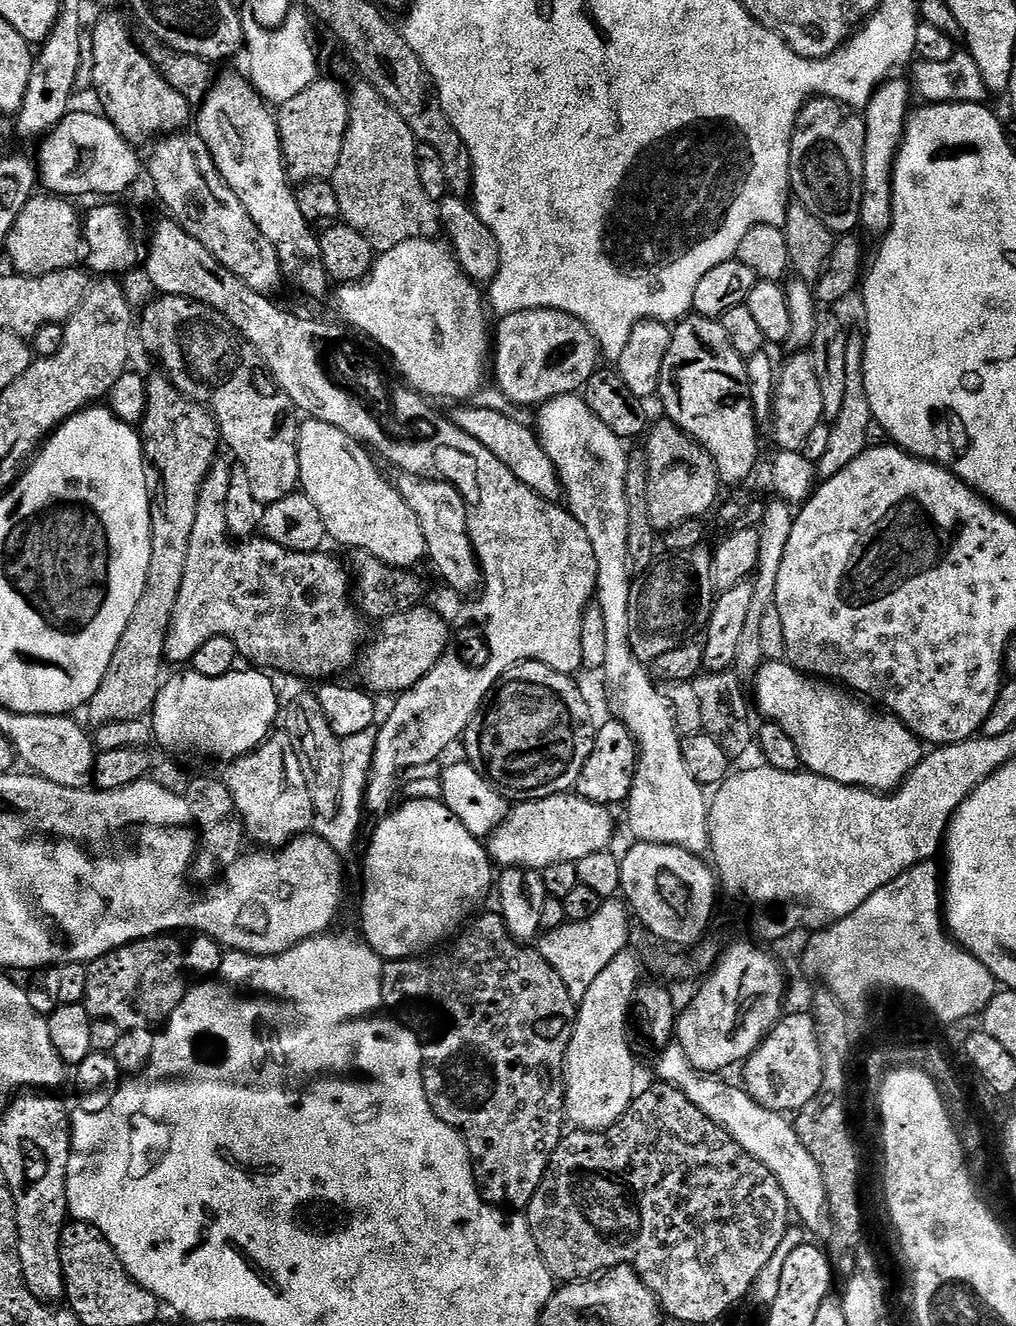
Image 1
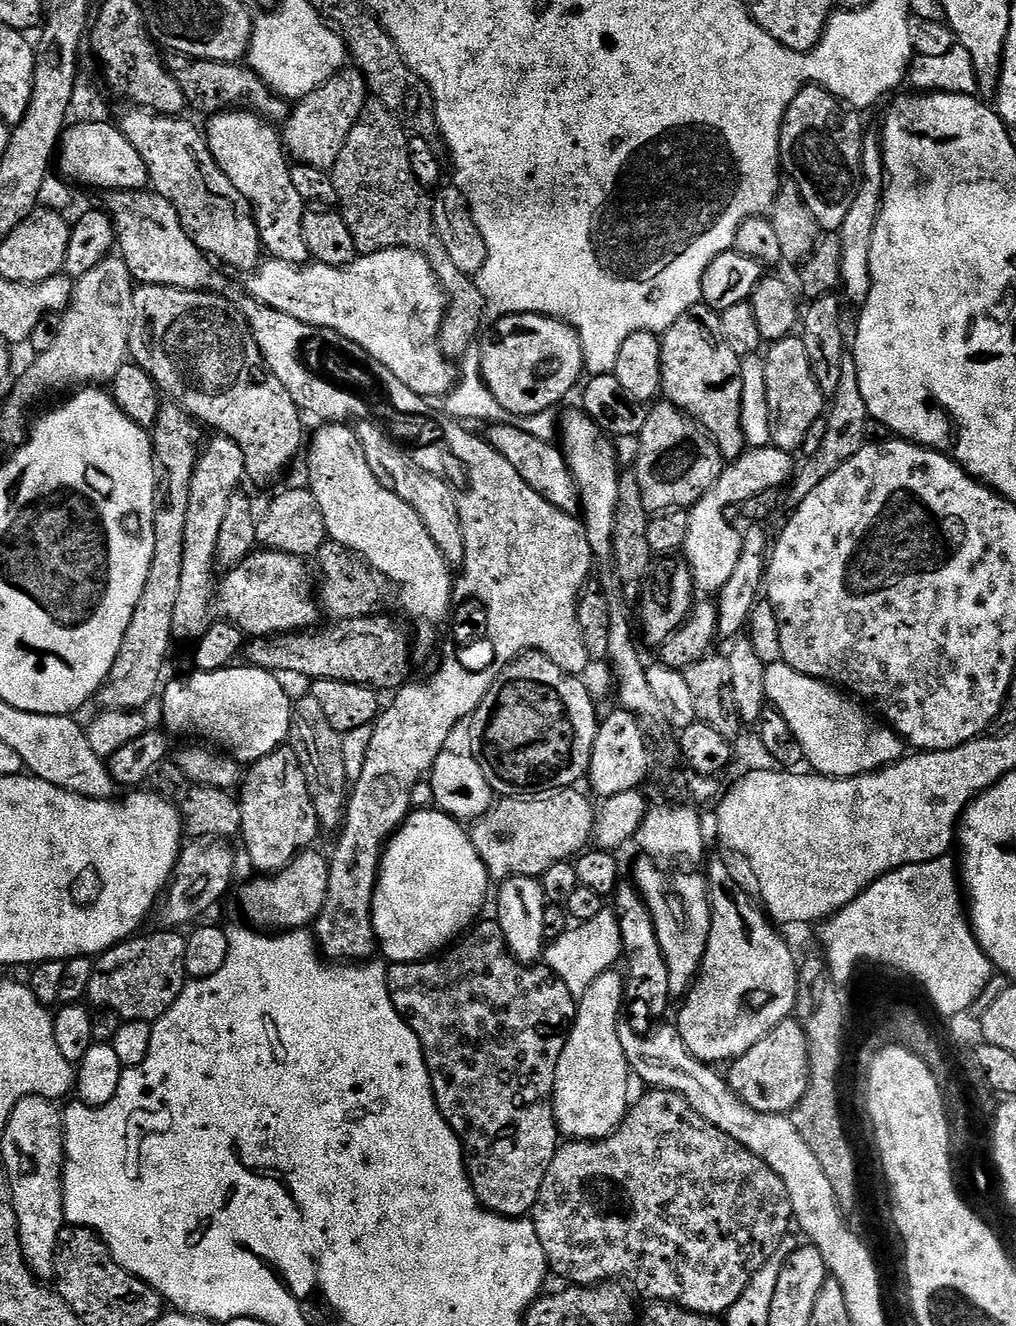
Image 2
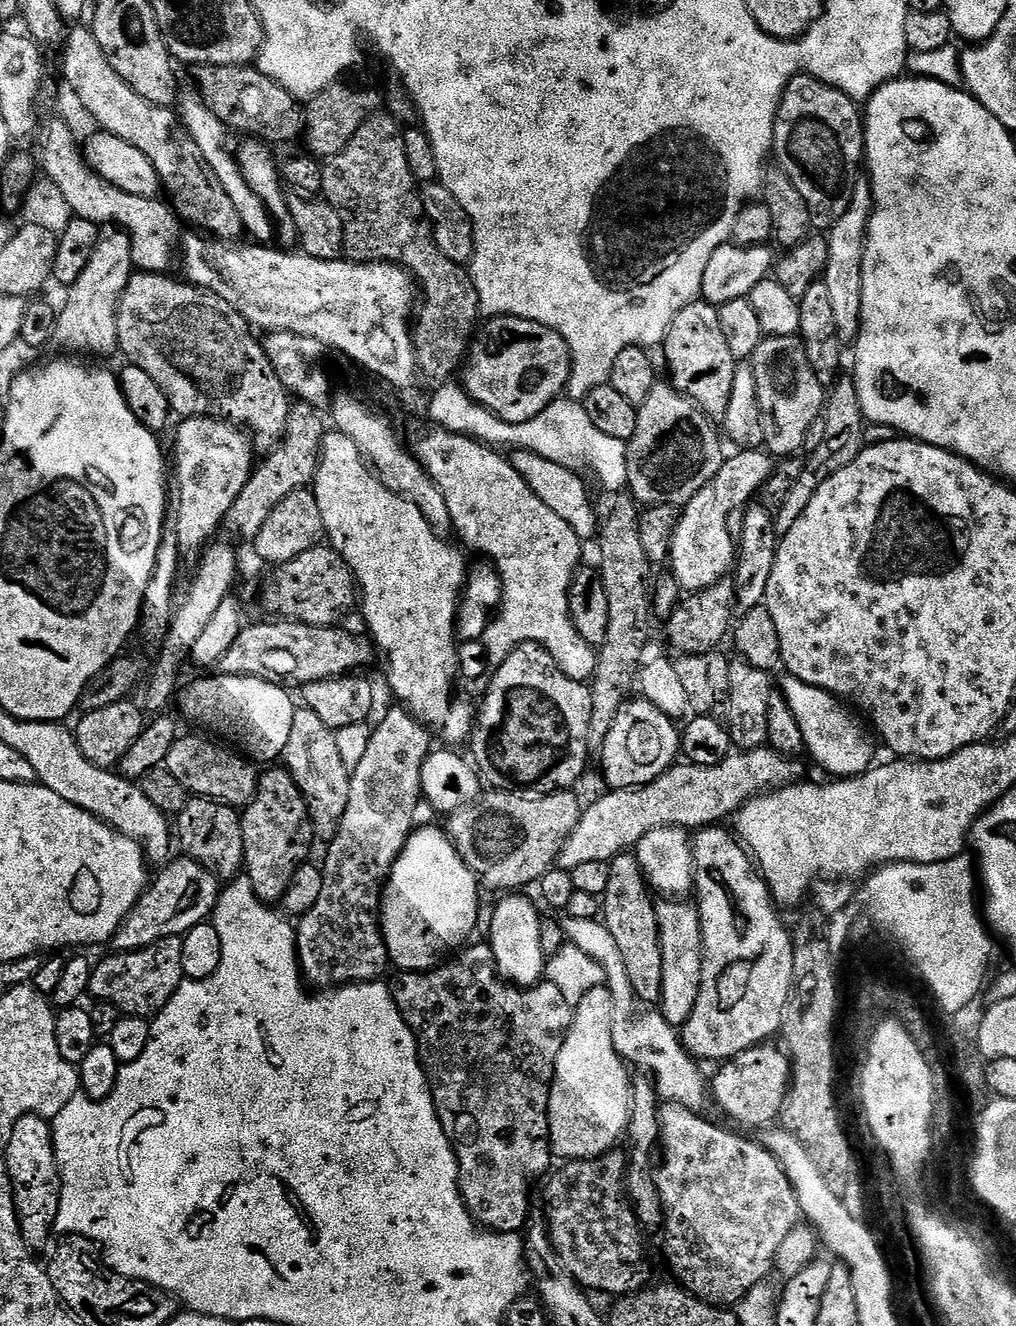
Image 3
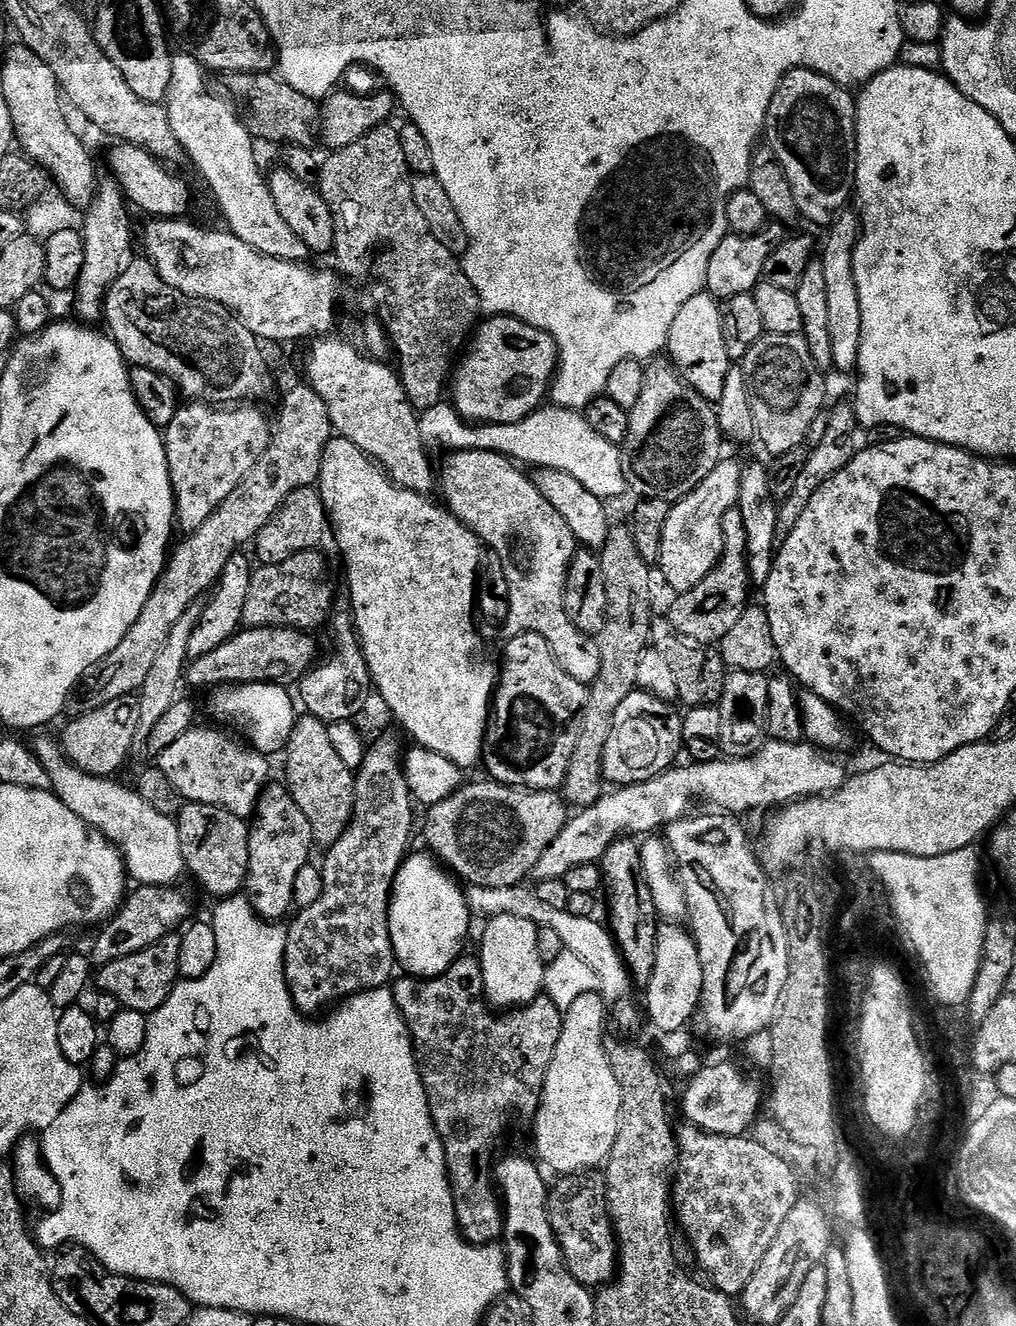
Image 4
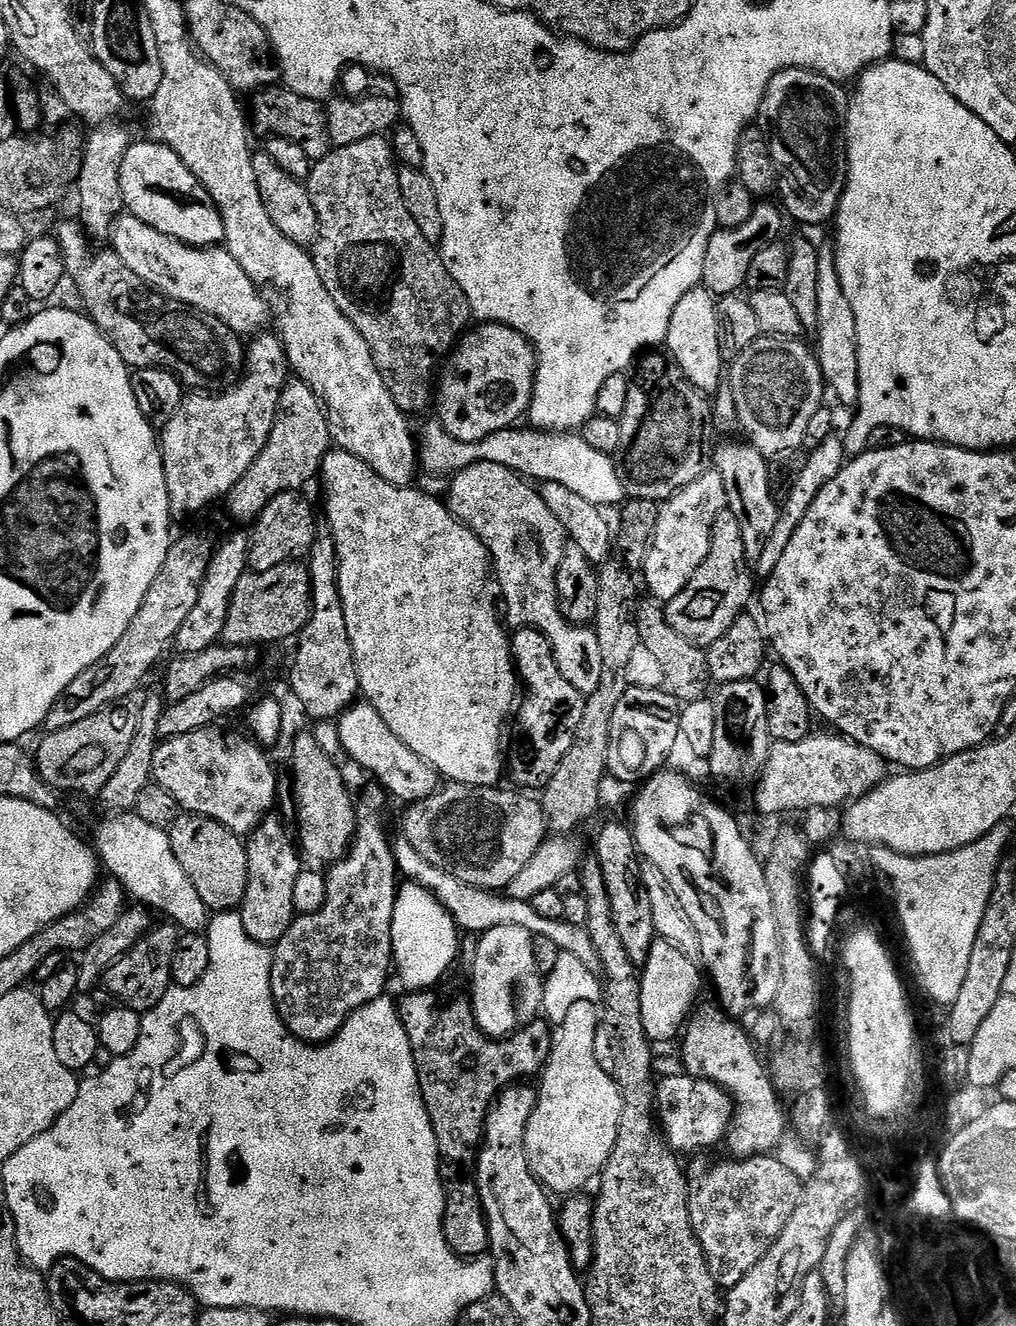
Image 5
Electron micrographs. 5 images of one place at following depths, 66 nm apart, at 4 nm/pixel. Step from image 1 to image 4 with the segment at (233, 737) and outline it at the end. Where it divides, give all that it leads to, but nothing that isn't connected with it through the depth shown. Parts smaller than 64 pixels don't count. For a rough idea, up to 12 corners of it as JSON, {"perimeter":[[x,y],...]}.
{"perimeter":[[279,683],[221,686],[208,712],[257,752],[285,751],[298,708]]}

